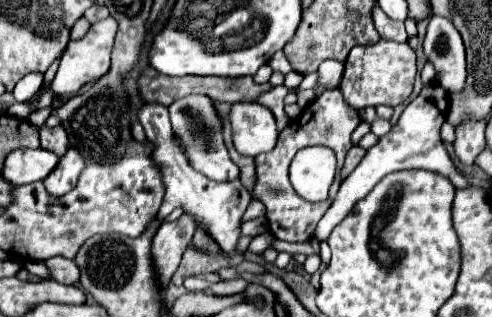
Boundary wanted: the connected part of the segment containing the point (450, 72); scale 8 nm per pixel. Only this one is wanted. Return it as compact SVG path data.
M433 16L423 40L423 52L435 66L437 84L445 92L461 94L465 88L465 48L457 28L443 16Z

